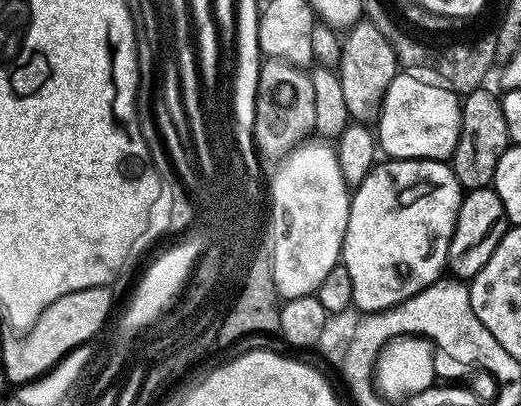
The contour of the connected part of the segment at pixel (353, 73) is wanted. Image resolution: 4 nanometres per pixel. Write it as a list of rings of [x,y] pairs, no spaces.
[[[360,19],[350,26],[342,34],[341,42],[337,72],[349,118],[357,123],[378,122],[379,113],[383,110],[385,91],[389,83],[393,83],[397,72],[393,47],[385,39],[385,35],[381,35],[381,31],[377,31],[377,27],[373,27],[373,23],[366,19]]]

